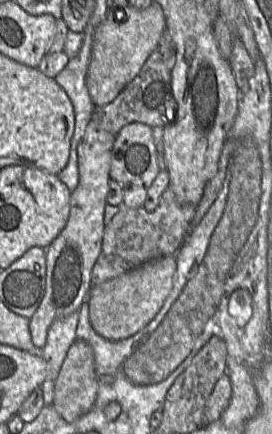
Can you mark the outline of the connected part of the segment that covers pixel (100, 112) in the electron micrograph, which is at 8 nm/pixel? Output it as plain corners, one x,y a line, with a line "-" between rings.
165,29
159,43
150,54
137,76
109,104
96,107
91,120
100,128
116,135
125,125
139,122
153,127
162,127
174,120
175,101
172,96
171,71
176,62
174,41

